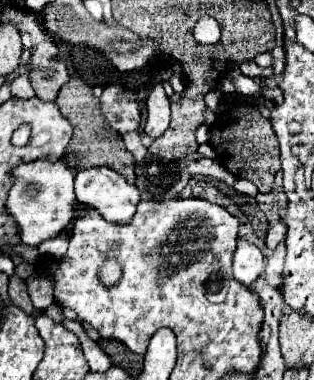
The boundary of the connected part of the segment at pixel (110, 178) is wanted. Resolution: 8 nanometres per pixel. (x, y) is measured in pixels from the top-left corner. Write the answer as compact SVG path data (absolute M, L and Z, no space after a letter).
M107 166L81 170L75 176L75 196L113 224L131 224L139 204L139 190Z

